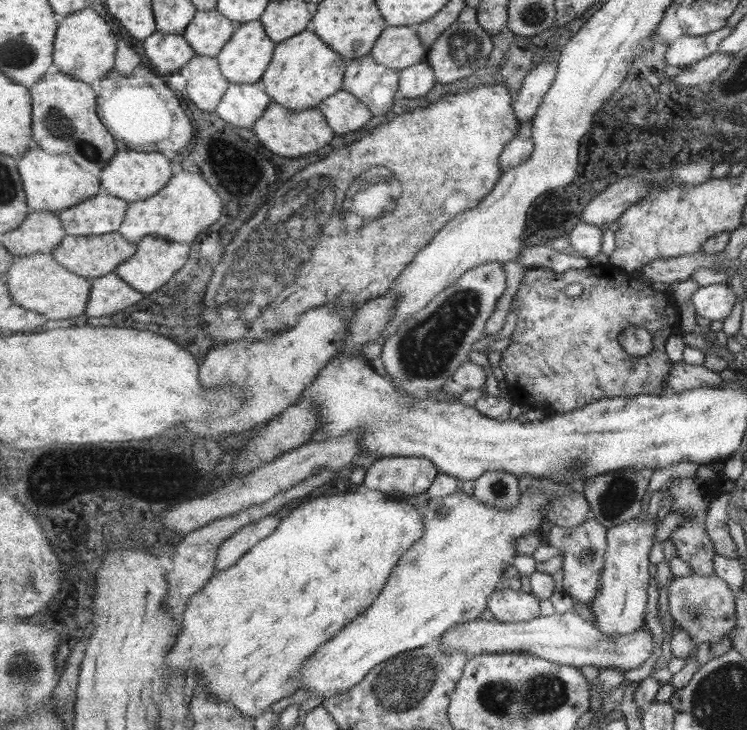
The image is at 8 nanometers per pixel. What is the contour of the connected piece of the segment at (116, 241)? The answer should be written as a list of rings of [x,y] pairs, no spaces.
[[[120,231],[92,237],[78,237],[67,234],[66,239],[53,254],[62,266],[76,274],[90,280],[102,278],[110,273],[116,273],[118,267],[124,262],[129,261],[138,253],[139,244],[132,243],[126,239]]]

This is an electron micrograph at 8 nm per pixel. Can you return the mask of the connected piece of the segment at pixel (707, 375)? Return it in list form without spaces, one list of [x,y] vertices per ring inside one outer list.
[[[672,363],[672,371],[666,378],[667,393],[682,392],[696,388],[722,386],[724,380],[718,372],[712,372],[703,365],[683,363]]]

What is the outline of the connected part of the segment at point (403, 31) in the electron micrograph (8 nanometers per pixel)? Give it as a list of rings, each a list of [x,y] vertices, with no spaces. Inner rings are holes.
[[[389,25],[371,53],[384,66],[404,70],[424,62],[429,51],[415,26]]]

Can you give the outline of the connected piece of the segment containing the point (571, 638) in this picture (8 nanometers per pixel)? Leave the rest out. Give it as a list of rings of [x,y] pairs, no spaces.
[[[574,610],[542,616],[533,621],[502,622],[498,620],[476,619],[451,629],[441,639],[444,651],[464,649],[468,656],[478,656],[483,652],[532,654],[538,658],[572,666],[596,666],[629,671],[639,668],[652,655],[653,642],[650,630],[636,629],[628,634],[602,633],[596,625],[590,624]]]

